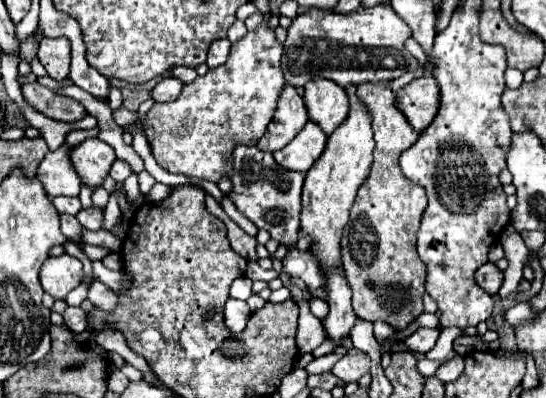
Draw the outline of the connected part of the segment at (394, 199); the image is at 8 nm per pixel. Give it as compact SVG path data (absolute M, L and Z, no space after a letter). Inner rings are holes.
M412 37L405 42L405 49L419 61L415 72L406 72L406 76L391 82L365 82L357 86L357 98L369 110L373 120L375 150L369 178L357 192L349 224L343 232L343 266L353 290L355 314L371 322L385 320L395 328L407 328L419 314L423 314L421 296L425 294L427 276L427 266L415 250L415 232L419 228L427 196L421 186L403 176L397 164L401 152L417 142L417 134L403 112L395 106L397 92L423 75L427 57Z

